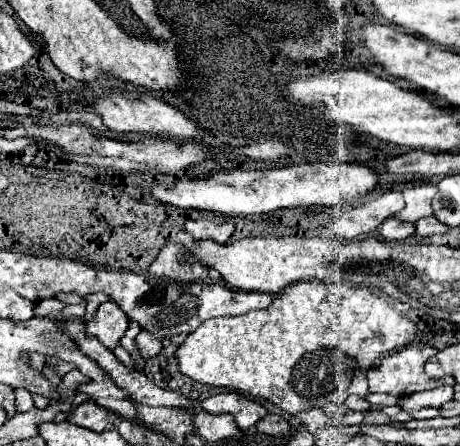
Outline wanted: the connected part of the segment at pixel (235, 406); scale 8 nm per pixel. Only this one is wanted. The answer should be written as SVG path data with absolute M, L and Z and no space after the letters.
M223 392L211 398L205 398L201 402L201 410L209 414L233 414L241 430L251 428L257 420L261 420L267 414L261 402L239 392Z

